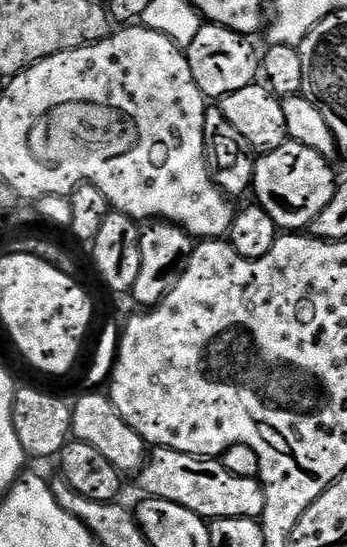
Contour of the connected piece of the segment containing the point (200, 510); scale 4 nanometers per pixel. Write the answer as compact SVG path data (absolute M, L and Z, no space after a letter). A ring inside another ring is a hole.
M152 447L145 465L138 472L138 478L145 496L174 501L174 505L182 505L190 509L190 513L198 513L206 521L222 517L259 520L268 510L264 484L259 478L234 477L234 473L230 473L230 469L226 469L219 458L207 459L201 455L178 453L165 447Z

